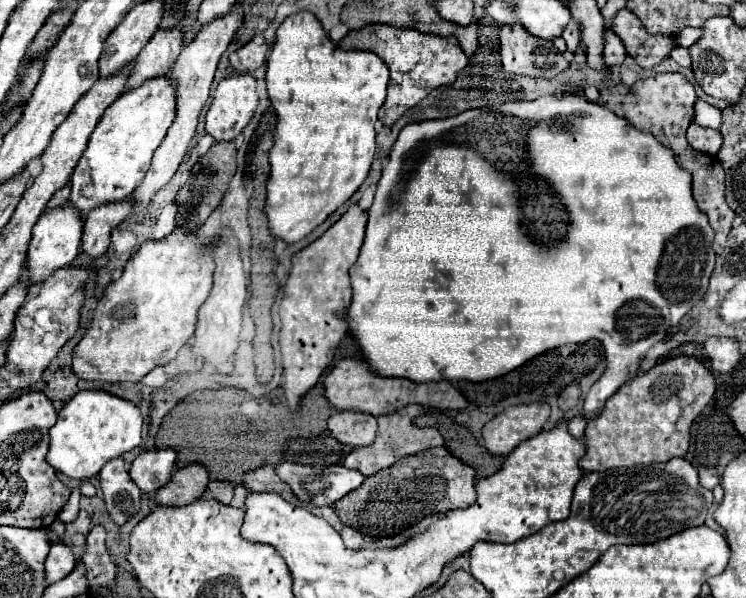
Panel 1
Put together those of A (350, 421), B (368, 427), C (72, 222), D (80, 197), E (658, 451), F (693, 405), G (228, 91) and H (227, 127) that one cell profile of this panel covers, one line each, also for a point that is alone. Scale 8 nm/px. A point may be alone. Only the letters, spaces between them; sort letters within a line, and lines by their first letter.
A B
C
D
E F
G H

